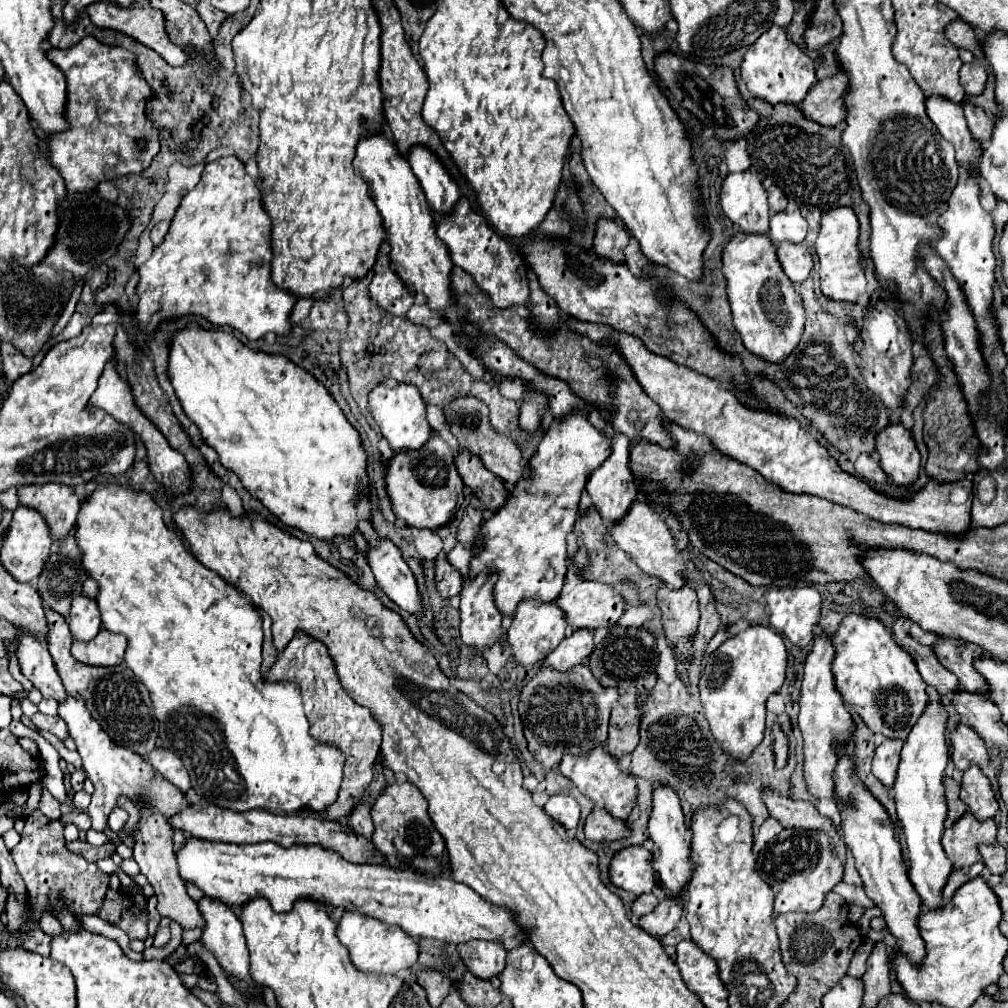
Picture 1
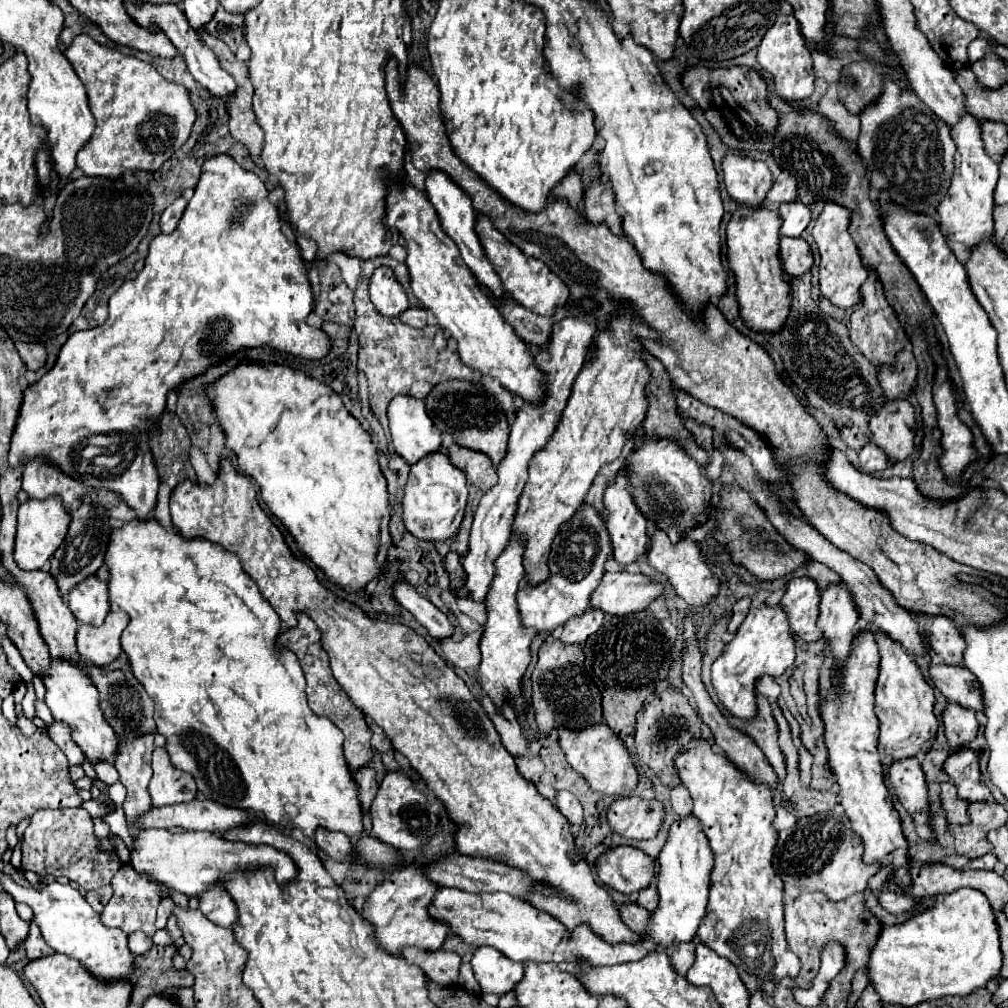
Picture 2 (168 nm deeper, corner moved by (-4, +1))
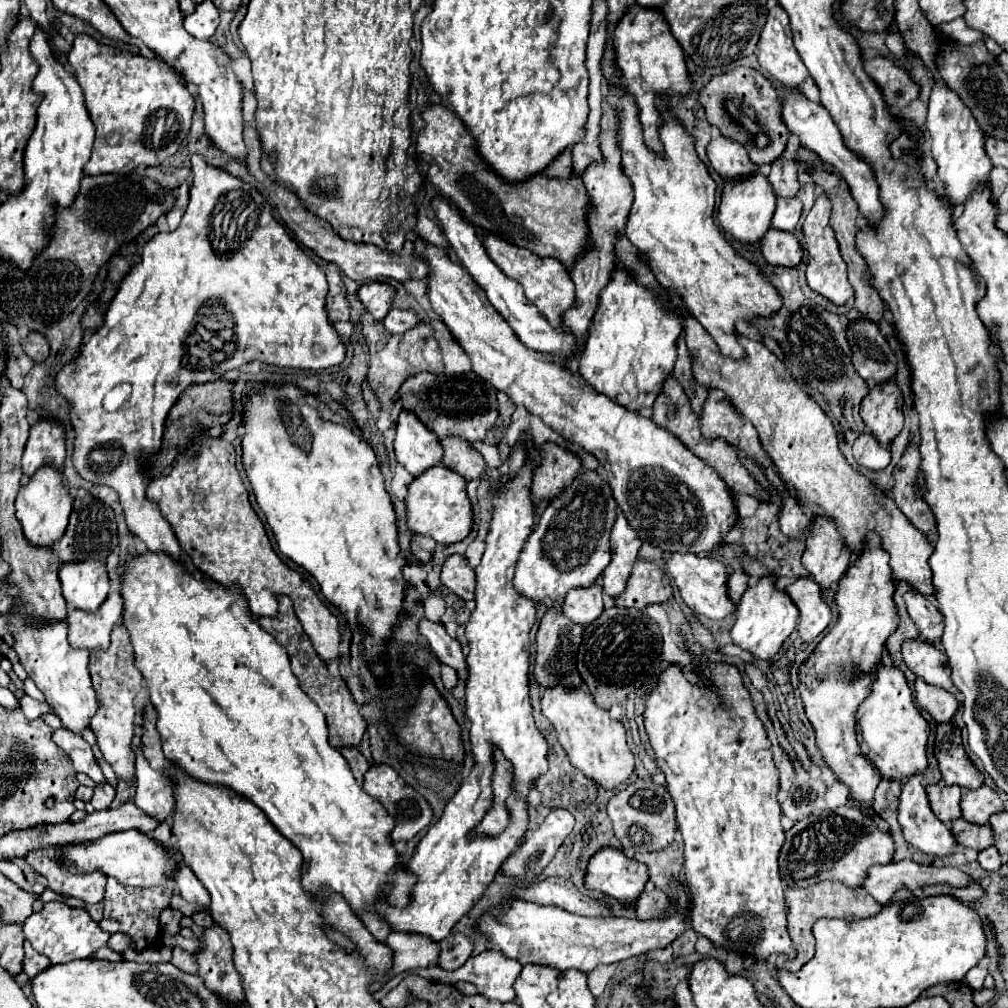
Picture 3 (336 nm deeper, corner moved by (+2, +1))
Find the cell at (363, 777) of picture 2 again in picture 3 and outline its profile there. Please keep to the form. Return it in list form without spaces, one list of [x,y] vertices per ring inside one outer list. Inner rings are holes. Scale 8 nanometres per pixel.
[[[342,747],[340,753],[342,753],[344,759],[348,761],[348,765],[350,765],[352,773],[354,773],[356,781],[362,781],[362,779],[364,779],[364,773],[366,773],[368,767],[370,767],[368,761],[366,761],[366,757],[364,757],[356,747]]]

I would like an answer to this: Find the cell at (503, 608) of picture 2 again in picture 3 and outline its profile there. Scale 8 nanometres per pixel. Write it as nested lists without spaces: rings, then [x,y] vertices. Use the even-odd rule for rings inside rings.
[[[526,449],[526,461],[524,465],[500,487],[496,493],[496,503],[492,511],[490,531],[486,535],[486,551],[482,555],[482,563],[476,567],[476,609],[470,615],[470,621],[466,623],[466,639],[468,639],[468,683],[466,683],[466,717],[470,721],[470,743],[472,743],[472,755],[474,755],[474,767],[470,773],[462,779],[460,789],[454,793],[454,797],[446,803],[444,815],[436,825],[428,829],[420,845],[416,847],[416,853],[412,861],[408,863],[408,869],[418,875],[418,883],[412,893],[410,907],[396,909],[388,903],[380,903],[378,911],[384,915],[384,919],[390,923],[394,931],[406,931],[406,933],[420,933],[434,941],[444,939],[450,929],[476,905],[476,901],[482,899],[484,891],[492,883],[494,875],[498,873],[500,865],[506,861],[506,857],[518,847],[526,833],[528,825],[528,793],[532,785],[548,771],[548,745],[538,727],[534,725],[532,717],[532,705],[530,705],[530,639],[528,633],[536,621],[536,605],[532,599],[520,595],[514,589],[514,567],[516,557],[520,555],[520,549],[524,547],[524,541],[528,539],[528,533],[532,533],[536,525],[536,507],[532,501],[532,477],[534,469],[538,467],[538,461],[534,461],[534,455],[530,449]],[[494,747],[500,747],[502,753],[506,753],[506,759],[512,763],[512,795],[508,797],[508,813],[510,823],[500,835],[474,835],[476,825],[484,819],[484,815],[492,807],[492,773],[494,773]]]

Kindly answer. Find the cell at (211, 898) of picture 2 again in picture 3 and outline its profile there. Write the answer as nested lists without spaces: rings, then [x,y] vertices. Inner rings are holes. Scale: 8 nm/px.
[[[178,861],[180,865],[176,865],[176,885],[178,885],[178,893],[190,901],[190,903],[200,903],[200,905],[208,905],[208,891],[204,889],[204,885],[196,879],[196,875],[192,873],[192,869],[184,863],[184,861]]]

